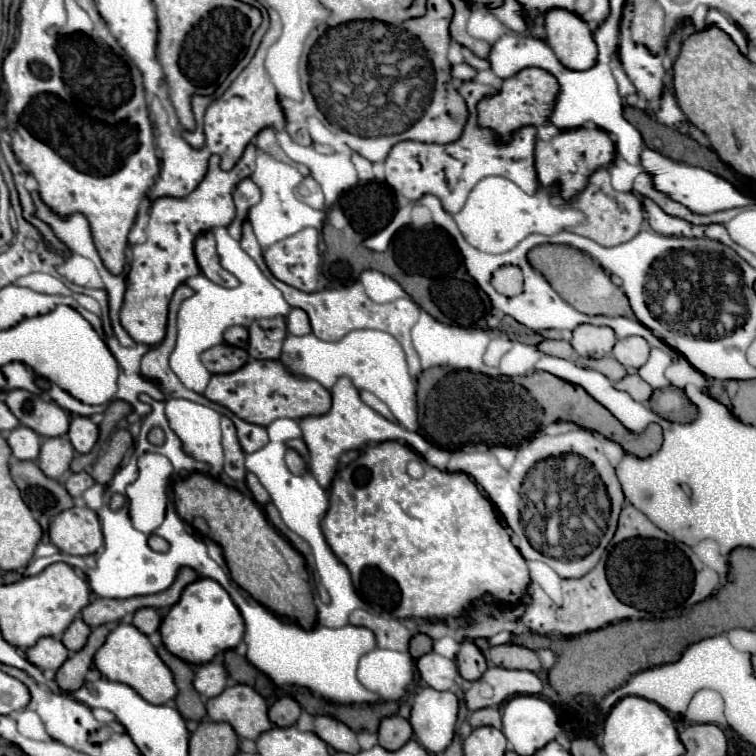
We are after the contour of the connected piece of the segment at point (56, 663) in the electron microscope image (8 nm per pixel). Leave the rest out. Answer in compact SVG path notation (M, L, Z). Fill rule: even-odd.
M41 638L25 656L39 670L57 670L69 658L69 650L63 648L63 642L57 638Z

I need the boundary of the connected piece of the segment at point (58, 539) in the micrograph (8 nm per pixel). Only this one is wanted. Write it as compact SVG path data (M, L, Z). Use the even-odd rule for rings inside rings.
M73 506L49 522L51 542L65 554L87 556L103 546L103 532L91 508Z

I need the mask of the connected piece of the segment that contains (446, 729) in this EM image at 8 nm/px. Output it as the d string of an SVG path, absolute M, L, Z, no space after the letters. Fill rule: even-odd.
M425 688L415 696L411 708L411 728L415 738L425 746L427 752L443 752L455 734L459 700L453 692L439 692Z

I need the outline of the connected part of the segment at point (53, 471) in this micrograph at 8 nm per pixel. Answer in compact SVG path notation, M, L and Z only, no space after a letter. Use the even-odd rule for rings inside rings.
M67 436L47 438L43 442L43 446L41 446L37 464L39 464L39 468L43 470L45 476L57 480L57 476L61 476L63 472L69 470L73 454L75 454L75 450L73 450Z

